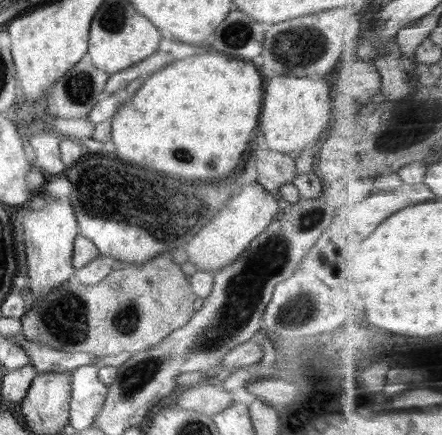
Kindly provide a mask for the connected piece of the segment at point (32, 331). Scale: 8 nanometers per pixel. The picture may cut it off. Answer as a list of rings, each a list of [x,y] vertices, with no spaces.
[[[170,252],[170,254],[159,254],[152,260],[142,262],[142,264],[136,266],[132,263],[125,264],[122,270],[110,272],[110,274],[106,276],[106,279],[98,282],[98,284],[81,284],[78,283],[78,280],[73,276],[68,279],[68,281],[62,283],[60,287],[55,288],[46,296],[43,296],[43,298],[39,298],[34,301],[32,305],[28,305],[29,308],[23,317],[20,318],[22,323],[22,336],[30,340],[30,342],[46,344],[46,346],[50,346],[50,348],[54,348],[55,350],[62,350],[66,353],[88,353],[94,355],[94,357],[116,356],[123,352],[134,354],[152,348],[156,344],[162,342],[173,330],[182,328],[194,314],[194,307],[192,307],[192,304],[194,304],[194,300],[196,300],[197,296],[192,292],[189,279],[184,275],[181,265],[180,262],[174,264],[173,255],[172,252]]]

